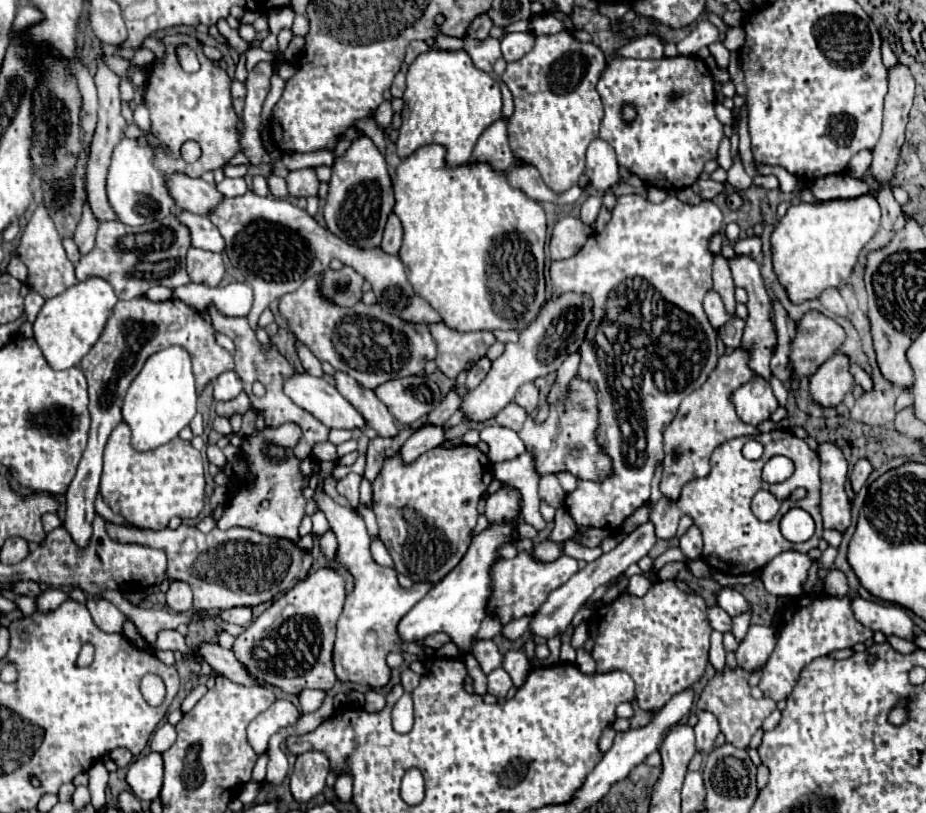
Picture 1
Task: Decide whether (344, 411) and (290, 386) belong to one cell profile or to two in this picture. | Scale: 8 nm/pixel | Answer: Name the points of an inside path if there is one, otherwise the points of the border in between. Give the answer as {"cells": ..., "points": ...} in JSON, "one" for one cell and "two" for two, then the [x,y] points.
{"cells":"one","points":[[315,393]]}

